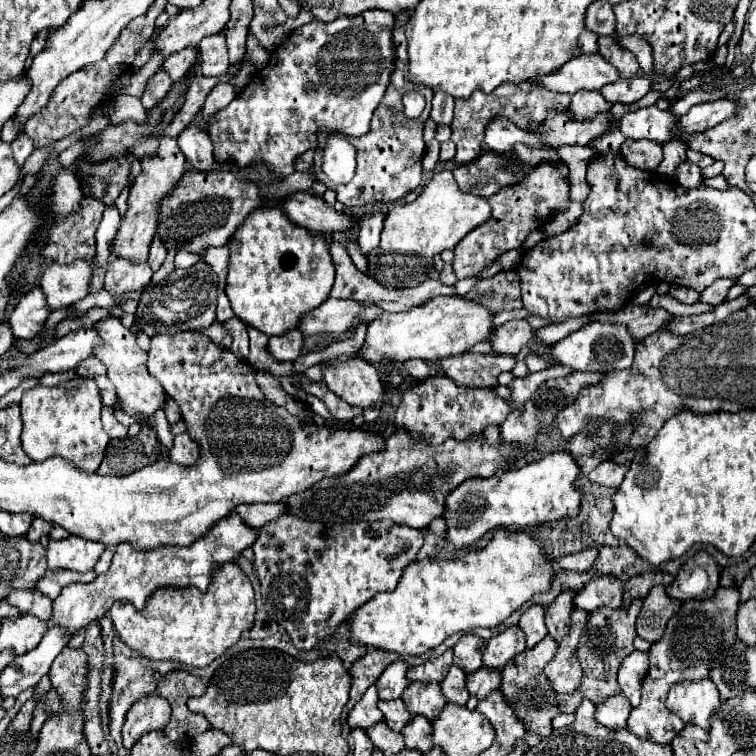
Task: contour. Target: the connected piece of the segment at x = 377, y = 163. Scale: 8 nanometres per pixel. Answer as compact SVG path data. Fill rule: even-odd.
M400 10L396 14L394 24L394 44L396 44L396 68L390 80L390 86L386 90L386 98L382 100L382 106L374 112L370 132L360 138L350 138L350 143L358 152L358 172L355 173L354 182L338 186L336 188L337 200L340 200L348 208L360 208L374 202L396 202L408 192L412 192L422 182L422 156L426 150L426 144L422 140L422 128L424 122L430 116L430 102L432 102L432 90L418 90L408 80L408 42L404 36L404 24L408 22L410 12ZM408 90L418 90L426 96L426 108L418 118L408 118L404 114L402 96Z

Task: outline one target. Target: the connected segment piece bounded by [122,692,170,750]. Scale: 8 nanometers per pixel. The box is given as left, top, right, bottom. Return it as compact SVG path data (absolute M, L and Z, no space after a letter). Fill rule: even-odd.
M148 694L142 696L130 710L122 728L124 748L132 748L138 738L152 730L162 730L170 718L170 704L166 698L160 698L160 694Z

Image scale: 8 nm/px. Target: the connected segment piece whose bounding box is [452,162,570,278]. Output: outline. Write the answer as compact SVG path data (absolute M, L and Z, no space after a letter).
M560 162L558 166L540 166L538 170L534 170L534 174L530 174L530 178L526 178L526 182L520 182L510 190L500 190L498 194L494 194L494 198L488 198L492 206L492 218L490 222L484 222L482 226L478 226L478 230L472 230L466 238L462 238L462 242L458 242L452 262L454 274L458 278L472 278L482 268L498 260L498 256L506 250L520 248L524 238L536 228L542 228L554 214L554 210L568 208L568 188L568 166Z

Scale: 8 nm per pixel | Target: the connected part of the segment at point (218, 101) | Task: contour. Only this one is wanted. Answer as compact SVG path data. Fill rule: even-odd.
M218 84L206 98L204 102L204 108L202 108L202 116L204 120L208 120L214 112L226 108L232 100L236 98L236 88L230 86L230 84Z

